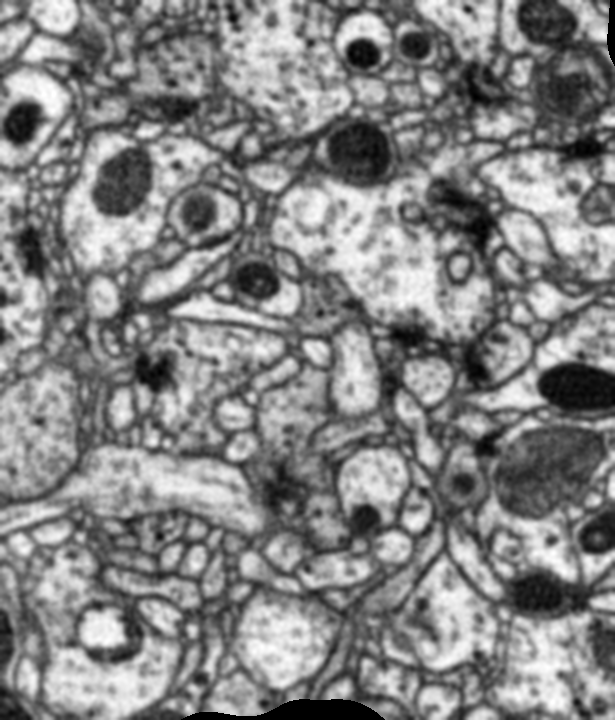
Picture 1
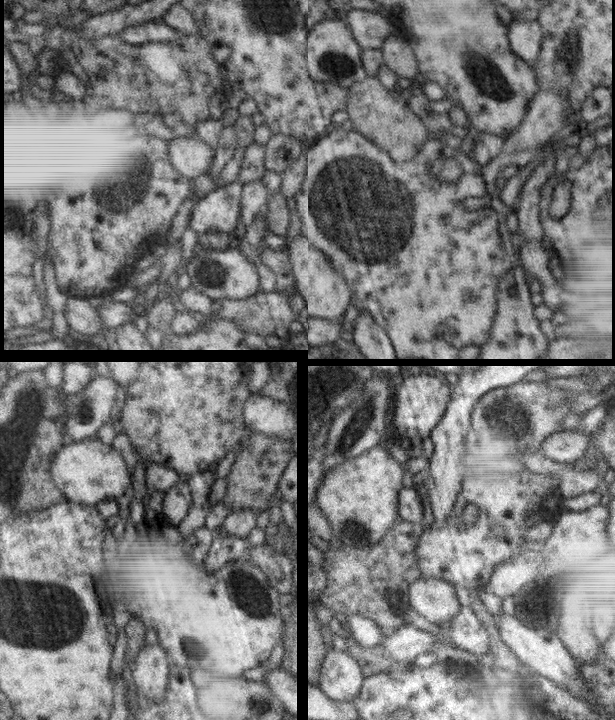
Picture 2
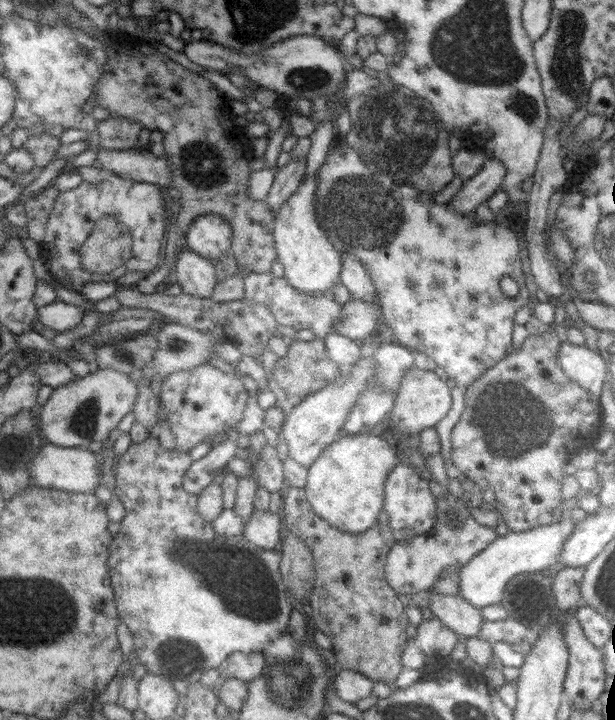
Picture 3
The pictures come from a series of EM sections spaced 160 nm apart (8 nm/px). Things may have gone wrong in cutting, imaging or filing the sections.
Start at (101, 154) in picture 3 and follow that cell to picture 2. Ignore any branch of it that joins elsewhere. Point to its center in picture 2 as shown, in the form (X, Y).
(190, 157)

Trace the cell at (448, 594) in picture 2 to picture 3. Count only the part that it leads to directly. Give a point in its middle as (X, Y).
(453, 612)

